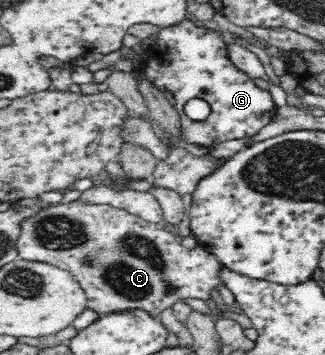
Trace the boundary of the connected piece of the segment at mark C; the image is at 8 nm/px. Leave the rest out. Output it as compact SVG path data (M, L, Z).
M77 201L51 205L24 225L17 248L23 260L45 262L73 274L87 294L88 308L107 314L139 310L160 320L163 312L176 302L187 298L206 301L217 286L227 286L222 277L226 269L207 248L187 249L162 224L146 222L111 206L84 206Z

